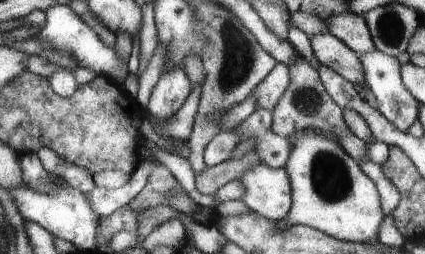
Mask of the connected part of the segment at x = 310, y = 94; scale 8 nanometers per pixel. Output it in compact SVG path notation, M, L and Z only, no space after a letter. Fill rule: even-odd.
M298 52L296 59L288 63L290 69L290 85L284 91L278 105L272 110L272 131L282 136L288 137L292 133L298 133L302 129L314 129L327 134L336 135L340 140L340 145L345 151L353 156L360 163L368 161L368 144L364 143L357 135L350 131L343 116L343 109L330 97L326 91L325 84L322 83L318 70L312 67L310 62Z

